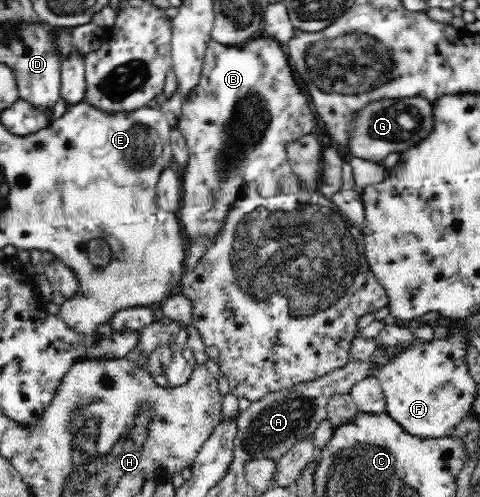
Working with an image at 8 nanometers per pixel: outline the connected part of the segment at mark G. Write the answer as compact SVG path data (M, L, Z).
M390 98L363 107L355 119L350 151L352 156L382 162L390 153L402 154L420 141L428 139L434 129L434 104L424 98Z

